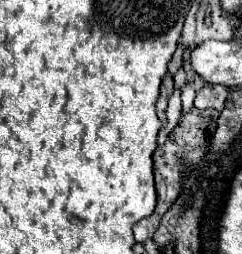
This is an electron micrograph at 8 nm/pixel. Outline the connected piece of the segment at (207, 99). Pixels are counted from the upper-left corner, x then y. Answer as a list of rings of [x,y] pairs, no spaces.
[[[206,84],[202,90],[198,90],[196,98],[194,98],[194,106],[200,110],[206,108],[214,108],[220,112],[220,108],[224,106],[224,98],[226,98],[226,88],[218,86],[218,84]]]

